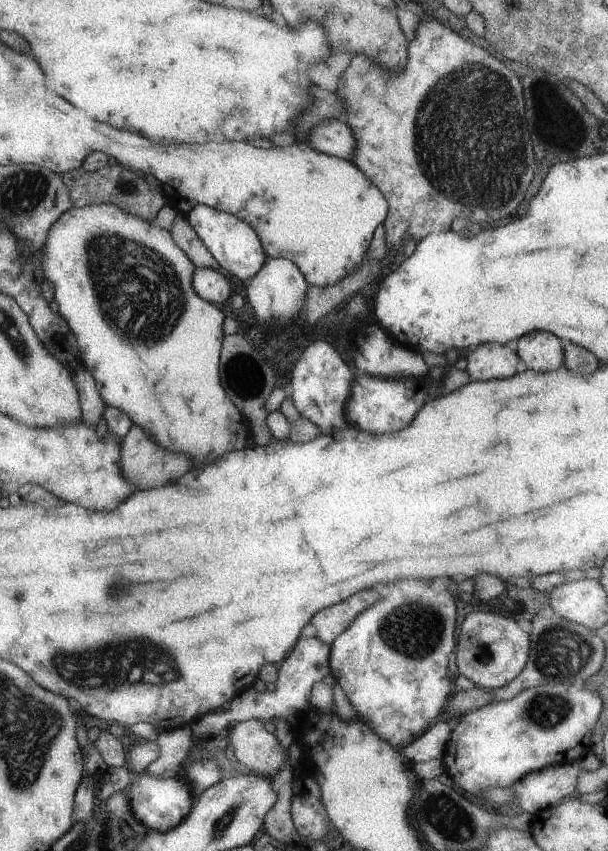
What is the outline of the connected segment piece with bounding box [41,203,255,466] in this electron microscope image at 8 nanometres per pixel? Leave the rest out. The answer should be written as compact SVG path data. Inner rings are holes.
M99 203L92 206L72 207L64 214L61 214L57 221L49 228L43 244L43 274L53 285L53 300L59 308L58 314L65 320L67 326L75 336L75 342L79 346L79 358L84 367L90 372L96 381L95 386L99 390L101 401L108 406L113 406L131 418L132 424L137 424L149 434L149 439L163 449L171 453L183 452L191 458L193 466L201 466L207 462L213 462L221 454L229 450L239 450L239 448L253 447L251 428L248 420L241 416L241 412L229 402L221 388L217 364L219 364L219 354L224 338L222 332L223 314L217 306L199 298L193 291L191 278L194 272L194 265L186 258L186 255L173 243L170 232L161 230L149 221L142 220L134 215L123 212L119 208L108 203ZM119 314L125 318L133 316L133 334L127 328L119 328L117 320Z

